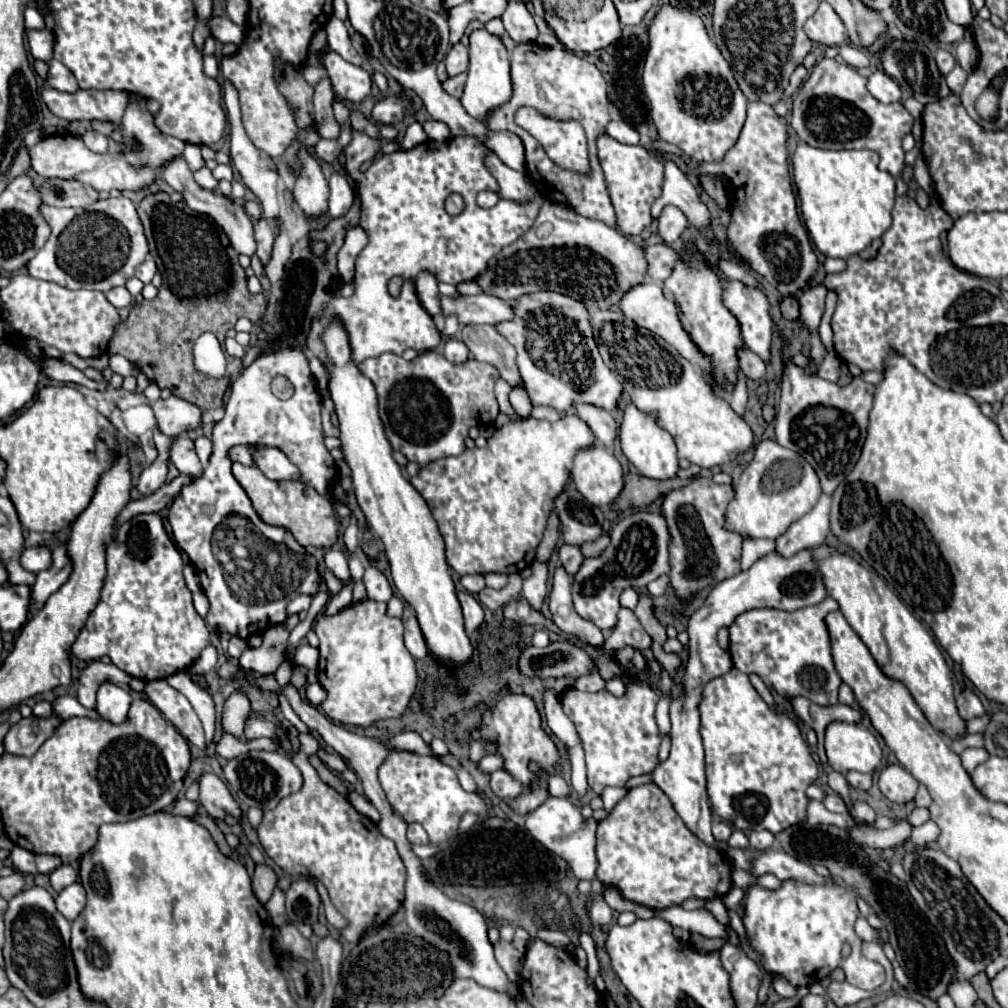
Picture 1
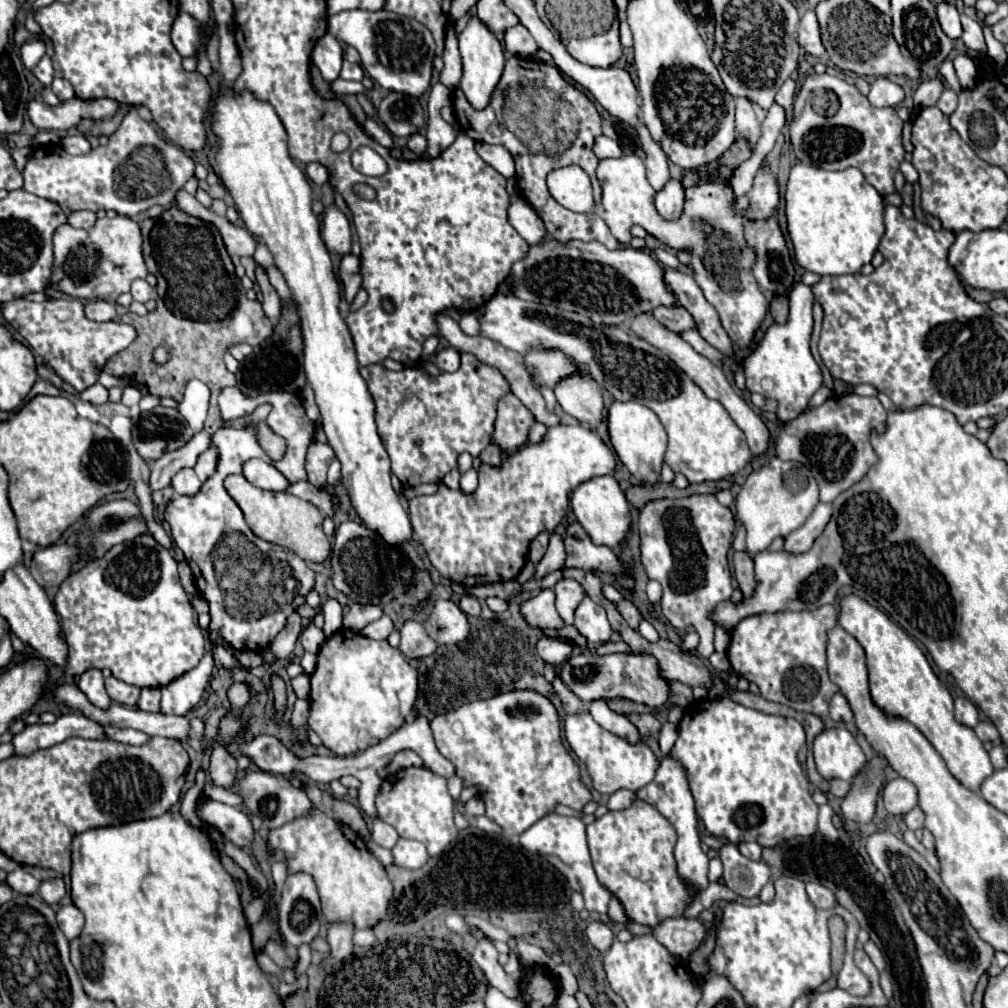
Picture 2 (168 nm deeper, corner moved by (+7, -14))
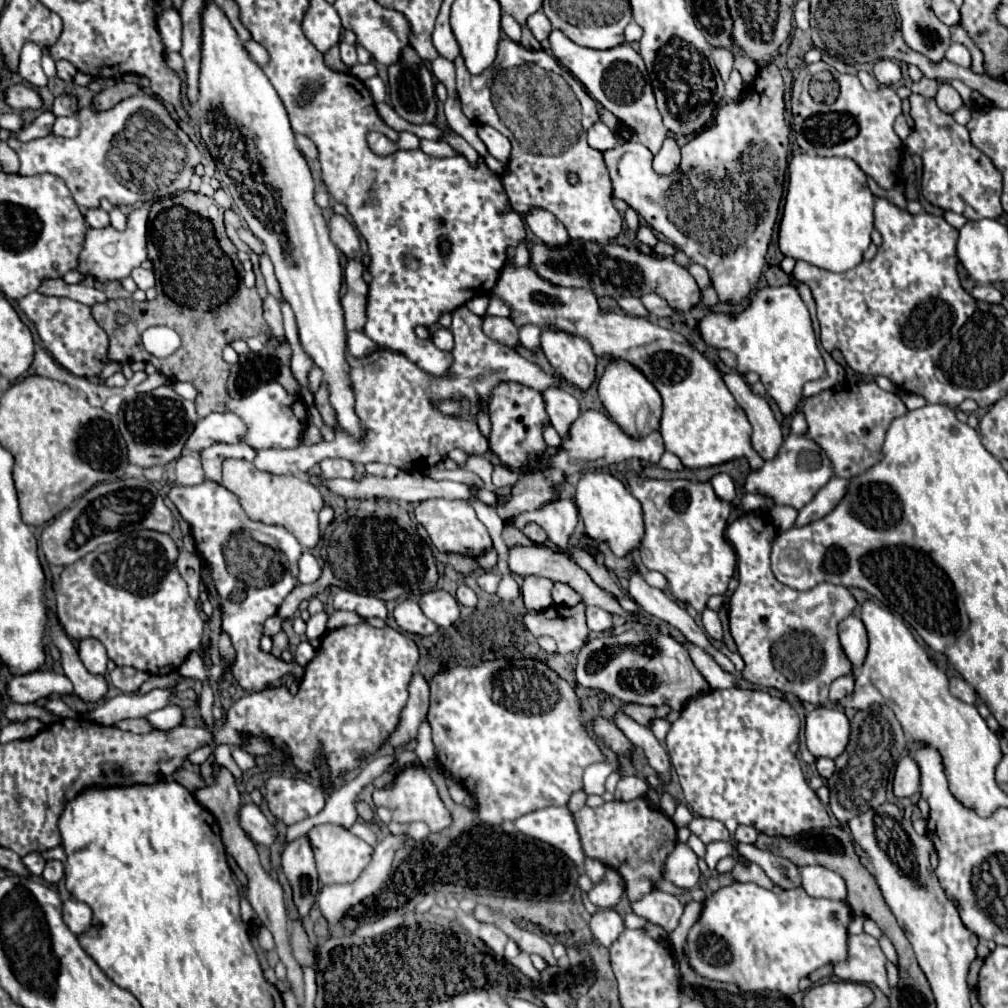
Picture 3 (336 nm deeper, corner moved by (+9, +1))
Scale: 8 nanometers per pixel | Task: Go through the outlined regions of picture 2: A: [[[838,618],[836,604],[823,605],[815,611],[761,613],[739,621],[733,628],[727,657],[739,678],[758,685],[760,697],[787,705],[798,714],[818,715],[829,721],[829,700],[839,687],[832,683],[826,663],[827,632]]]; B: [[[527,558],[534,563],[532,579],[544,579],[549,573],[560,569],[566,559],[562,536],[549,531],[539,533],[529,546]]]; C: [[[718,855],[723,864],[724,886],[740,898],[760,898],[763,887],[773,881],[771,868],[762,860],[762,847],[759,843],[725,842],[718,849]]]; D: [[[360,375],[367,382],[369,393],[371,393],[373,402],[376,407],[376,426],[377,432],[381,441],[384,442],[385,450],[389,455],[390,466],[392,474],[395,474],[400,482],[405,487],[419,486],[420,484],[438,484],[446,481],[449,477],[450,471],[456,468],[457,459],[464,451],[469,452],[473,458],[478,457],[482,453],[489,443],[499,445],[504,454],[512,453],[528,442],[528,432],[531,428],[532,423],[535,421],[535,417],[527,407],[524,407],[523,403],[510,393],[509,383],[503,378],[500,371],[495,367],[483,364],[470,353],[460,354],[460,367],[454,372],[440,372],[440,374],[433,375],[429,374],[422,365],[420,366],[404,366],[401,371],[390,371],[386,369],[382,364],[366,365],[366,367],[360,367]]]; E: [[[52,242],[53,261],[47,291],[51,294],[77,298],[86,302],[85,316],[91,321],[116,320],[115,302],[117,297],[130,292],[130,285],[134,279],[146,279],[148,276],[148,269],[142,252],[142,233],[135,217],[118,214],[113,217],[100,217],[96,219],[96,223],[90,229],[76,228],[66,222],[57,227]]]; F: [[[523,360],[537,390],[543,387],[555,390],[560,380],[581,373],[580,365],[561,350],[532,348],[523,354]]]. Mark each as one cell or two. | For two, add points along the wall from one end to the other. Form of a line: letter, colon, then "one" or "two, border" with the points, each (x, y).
A: one
B: two, border (552, 532), (546, 550), (534, 564)
C: two, border (738, 844), (738, 850), (745, 856), (753, 860), (761, 860)
D: two, border (509, 393), (507, 392), (497, 401), (493, 431), (490, 438), (492, 442)
E: two, border (86, 302), (104, 299), (111, 300), (114, 303)
F: one

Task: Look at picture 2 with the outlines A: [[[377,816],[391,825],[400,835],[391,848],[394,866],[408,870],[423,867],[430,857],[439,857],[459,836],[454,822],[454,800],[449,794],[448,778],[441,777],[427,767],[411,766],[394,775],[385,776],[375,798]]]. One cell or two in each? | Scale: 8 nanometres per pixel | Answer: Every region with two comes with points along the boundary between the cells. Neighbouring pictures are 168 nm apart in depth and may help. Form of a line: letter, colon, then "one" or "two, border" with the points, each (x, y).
A: two, border (400, 838), (405, 837), (418, 840), (430, 856)

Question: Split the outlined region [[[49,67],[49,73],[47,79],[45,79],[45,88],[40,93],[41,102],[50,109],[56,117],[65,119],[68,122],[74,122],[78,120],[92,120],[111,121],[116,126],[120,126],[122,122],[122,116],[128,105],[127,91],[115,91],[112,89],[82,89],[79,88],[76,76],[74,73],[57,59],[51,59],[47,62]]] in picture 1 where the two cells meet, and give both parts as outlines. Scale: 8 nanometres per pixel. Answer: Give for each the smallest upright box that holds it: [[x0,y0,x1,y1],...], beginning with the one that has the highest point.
[[45,58,79,93],[40,85,128,126]]

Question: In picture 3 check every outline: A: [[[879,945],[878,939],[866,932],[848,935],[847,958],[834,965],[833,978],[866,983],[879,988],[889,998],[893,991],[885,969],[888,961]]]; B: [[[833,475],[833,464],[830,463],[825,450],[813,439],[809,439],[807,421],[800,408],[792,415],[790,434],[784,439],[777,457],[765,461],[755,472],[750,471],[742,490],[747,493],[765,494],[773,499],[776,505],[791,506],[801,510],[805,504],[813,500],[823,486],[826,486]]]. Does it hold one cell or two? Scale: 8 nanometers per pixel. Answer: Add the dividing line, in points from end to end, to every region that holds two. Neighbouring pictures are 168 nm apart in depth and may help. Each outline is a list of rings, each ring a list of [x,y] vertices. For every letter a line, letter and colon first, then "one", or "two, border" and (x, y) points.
A: one
B: one

